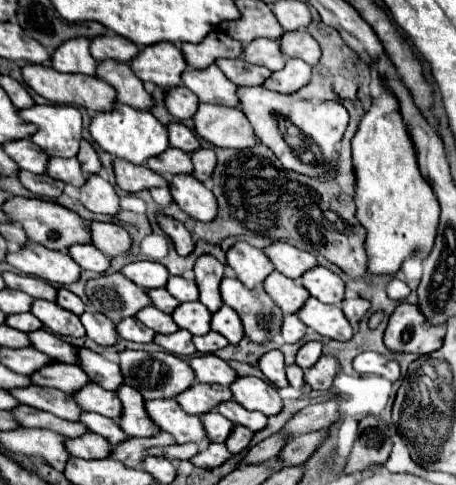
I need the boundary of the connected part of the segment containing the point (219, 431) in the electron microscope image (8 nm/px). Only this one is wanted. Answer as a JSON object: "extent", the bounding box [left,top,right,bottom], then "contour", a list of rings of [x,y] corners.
{"extent":[201,410,235,442],"contour":[[[217,410],[207,412],[205,416],[201,416],[201,420],[205,424],[205,432],[207,432],[211,442],[225,442],[227,436],[235,428],[235,424],[231,420],[227,420],[223,414],[219,414]]]}

